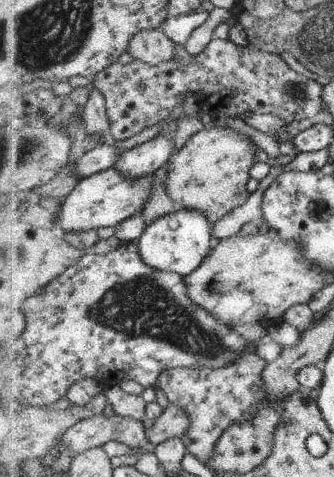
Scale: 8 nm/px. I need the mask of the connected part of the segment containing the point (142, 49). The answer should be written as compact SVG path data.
M162 27L142 30L131 41L129 52L135 59L159 66L175 58L175 43Z

